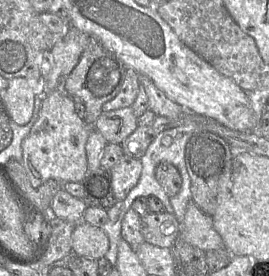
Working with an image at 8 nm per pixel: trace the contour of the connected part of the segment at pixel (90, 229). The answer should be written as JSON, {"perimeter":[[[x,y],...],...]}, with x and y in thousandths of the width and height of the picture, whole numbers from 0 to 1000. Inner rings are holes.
{"perimeter":[[[301,797],[279,815],[264,855],[264,913],[364,942],[390,931],[405,873],[375,822],[346,819]]]}

